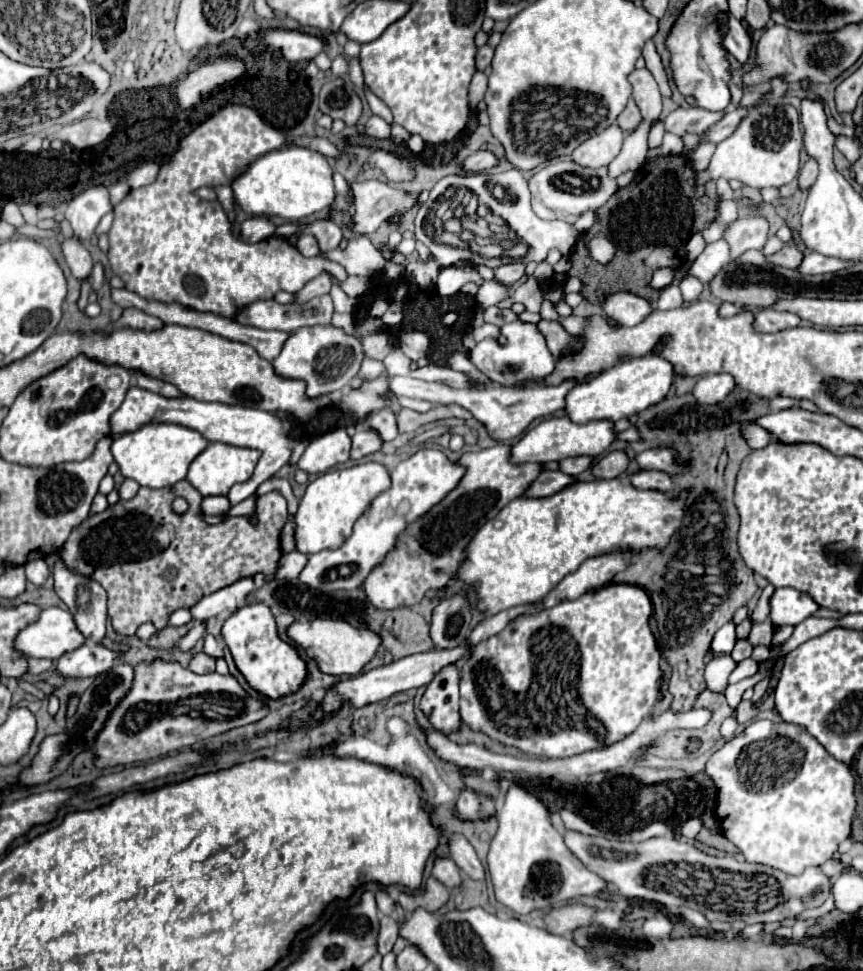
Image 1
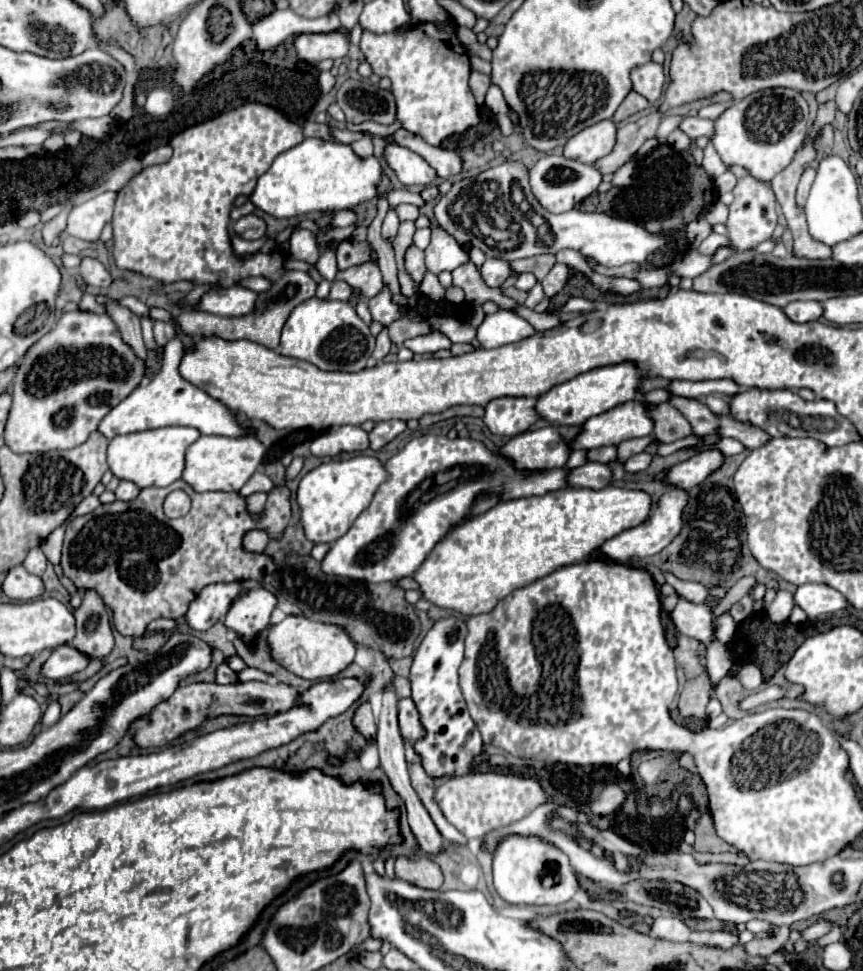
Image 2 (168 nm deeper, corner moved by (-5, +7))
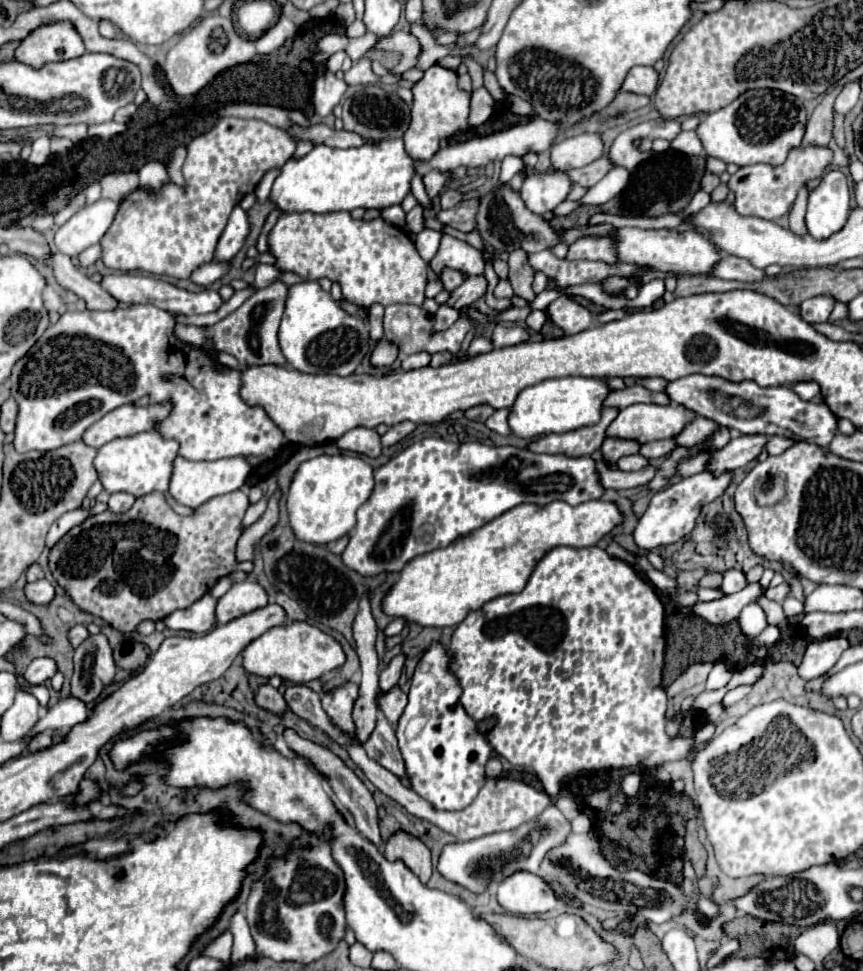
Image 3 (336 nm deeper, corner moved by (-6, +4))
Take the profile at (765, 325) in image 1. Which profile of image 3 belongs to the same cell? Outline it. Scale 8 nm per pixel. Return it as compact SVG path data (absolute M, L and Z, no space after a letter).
M815 297L815 299L807 299L799 305L799 313L801 319L815 325L815 323L825 323L833 311L835 301L831 297Z

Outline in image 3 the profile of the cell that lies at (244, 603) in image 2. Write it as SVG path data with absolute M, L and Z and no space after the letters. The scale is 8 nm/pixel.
M255 581L235 583L217 603L217 625L225 625L237 617L253 613L269 603L267 591Z

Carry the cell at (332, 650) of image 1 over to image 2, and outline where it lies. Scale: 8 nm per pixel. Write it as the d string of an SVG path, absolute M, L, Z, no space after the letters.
M288 616L280 624L270 626L266 642L268 642L272 658L280 666L284 666L286 670L306 680L334 678L348 664L352 664L354 654L356 654L356 644L340 626L314 622L306 616Z

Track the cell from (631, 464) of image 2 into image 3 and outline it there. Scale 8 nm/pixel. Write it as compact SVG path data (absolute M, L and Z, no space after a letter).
M627 455L627 457L619 459L619 463L617 463L617 467L619 467L621 471L639 471L639 469L643 469L645 465L647 465L647 459L641 457L641 455Z

